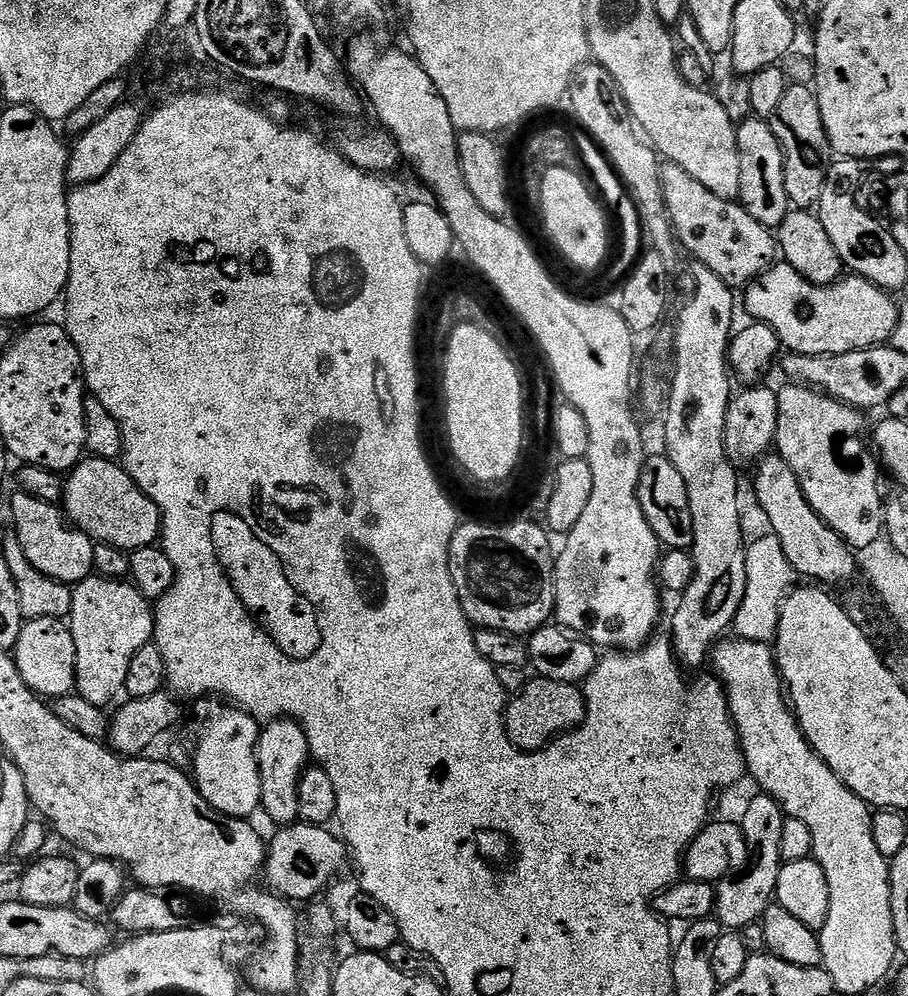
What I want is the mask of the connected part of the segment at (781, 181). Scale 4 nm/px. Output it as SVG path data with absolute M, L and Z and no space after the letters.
M749 118L738 124L736 129L738 142L738 163L742 169L738 203L745 208L757 222L762 222L770 230L779 229L782 221L788 217L790 201L786 194L786 170L782 146L774 134L771 123L764 118Z

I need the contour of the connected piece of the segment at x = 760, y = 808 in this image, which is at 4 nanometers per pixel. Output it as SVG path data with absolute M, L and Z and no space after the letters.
M756 794L756 797L744 808L744 817L738 820L744 832L748 855L748 864L743 870L727 876L717 883L716 910L714 913L723 929L741 931L746 925L757 923L775 899L780 873L780 843L782 842L782 826L785 814L780 803L773 796Z

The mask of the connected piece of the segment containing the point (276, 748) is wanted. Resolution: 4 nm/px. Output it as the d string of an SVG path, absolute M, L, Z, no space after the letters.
M297 720L267 721L260 729L260 741L256 744L256 757L262 778L260 807L276 826L287 826L300 820L298 814L298 782L304 769L309 767L308 739Z

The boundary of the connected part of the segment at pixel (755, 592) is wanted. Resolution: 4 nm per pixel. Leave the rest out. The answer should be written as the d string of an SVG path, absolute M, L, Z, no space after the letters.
M765 534L761 540L747 545L746 554L746 594L742 606L736 615L734 632L741 640L759 640L772 642L776 639L780 611L792 592L798 577L790 566L786 554L782 554L782 542L771 534Z

